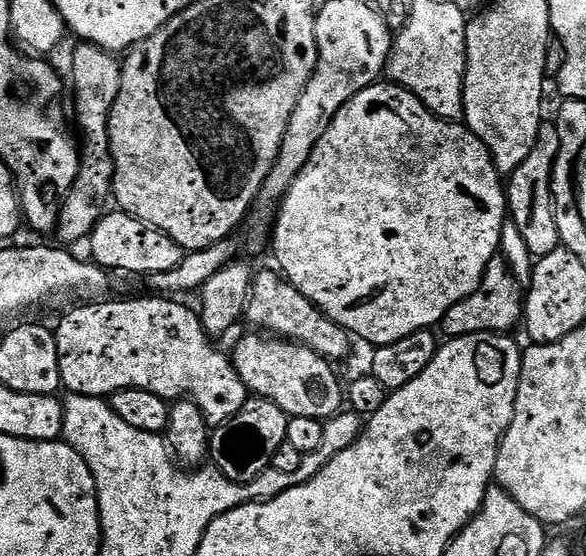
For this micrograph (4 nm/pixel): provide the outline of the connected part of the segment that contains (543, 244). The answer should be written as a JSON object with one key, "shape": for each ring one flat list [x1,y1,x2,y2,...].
{"shape":[[541,122,538,141,534,149,530,149,530,157,526,157,526,161,522,161,522,165,511,172,506,183,511,222,520,230,522,241,526,241,526,249,533,260,546,257,560,247,556,208,552,198,552,170,559,152,560,142,555,122]]}

